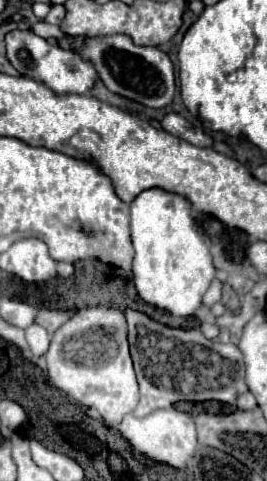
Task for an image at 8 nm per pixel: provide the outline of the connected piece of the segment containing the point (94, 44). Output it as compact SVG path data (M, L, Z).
M127 34L95 36L85 38L81 48L73 48L83 60L91 62L101 78L101 82L125 98L131 98L149 108L163 108L171 104L175 96L175 70L165 52L155 46L135 46Z

